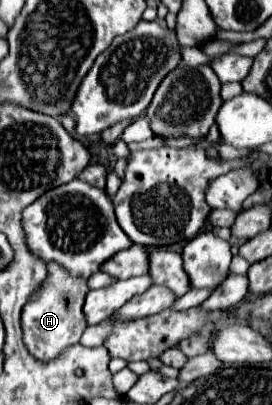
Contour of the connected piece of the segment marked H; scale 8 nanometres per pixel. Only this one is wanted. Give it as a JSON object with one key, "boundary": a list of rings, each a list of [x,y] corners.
{"boundary":[[[49,264],[49,278],[43,288],[39,288],[27,306],[23,308],[21,324],[23,324],[23,342],[27,350],[39,358],[39,360],[51,360],[57,354],[61,354],[67,346],[79,344],[79,338],[85,330],[85,318],[83,318],[83,300],[89,290],[85,278],[73,278],[57,264]]]}

